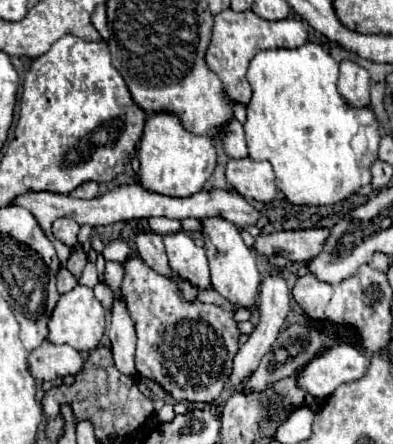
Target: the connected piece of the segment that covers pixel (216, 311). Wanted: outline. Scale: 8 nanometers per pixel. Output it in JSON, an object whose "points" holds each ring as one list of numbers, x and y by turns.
{"points":[[141,259,125,261,123,297,137,331,135,365,141,377,157,381,175,401,213,403,227,379,231,363,239,351,239,325,233,319,235,311,227,311,215,303,187,301,179,295,179,287,155,273]]}

